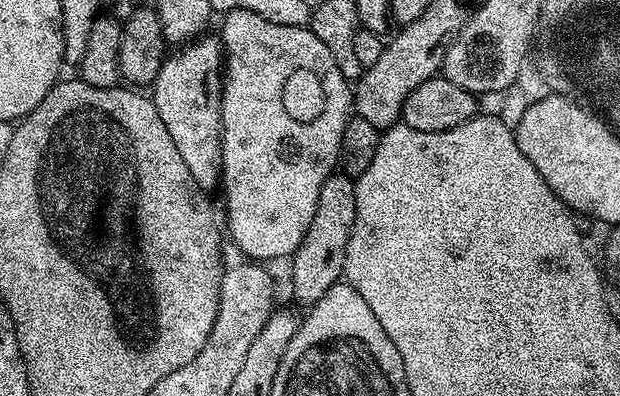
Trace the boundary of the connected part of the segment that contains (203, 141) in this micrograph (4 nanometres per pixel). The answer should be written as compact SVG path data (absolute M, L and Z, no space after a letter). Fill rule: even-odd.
M203 34L171 51L160 66L152 85L152 99L184 166L200 186L210 194L222 182L222 98L220 95L221 39Z

